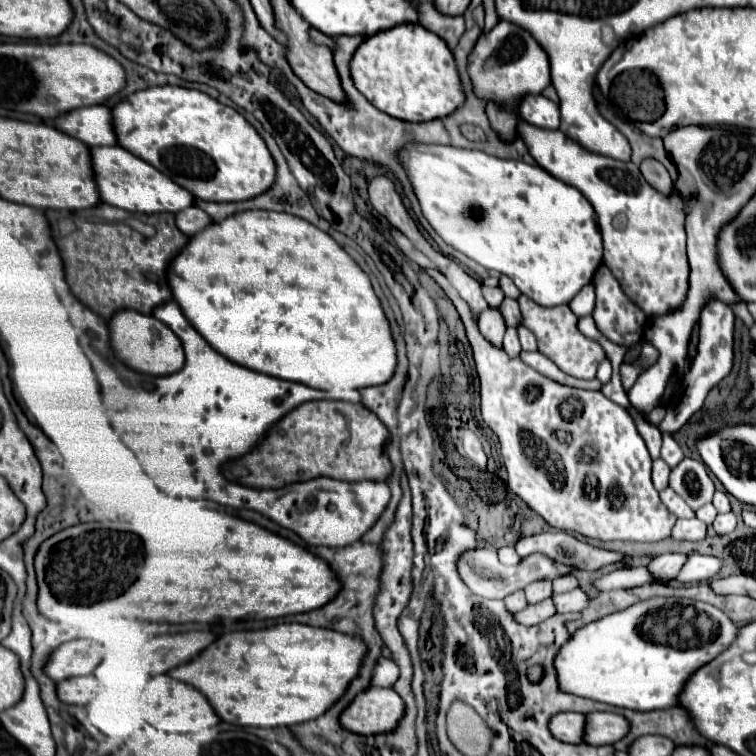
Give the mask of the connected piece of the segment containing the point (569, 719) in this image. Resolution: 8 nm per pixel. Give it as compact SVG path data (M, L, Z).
M559 713L549 721L551 733L565 743L583 743L585 715L581 713Z

